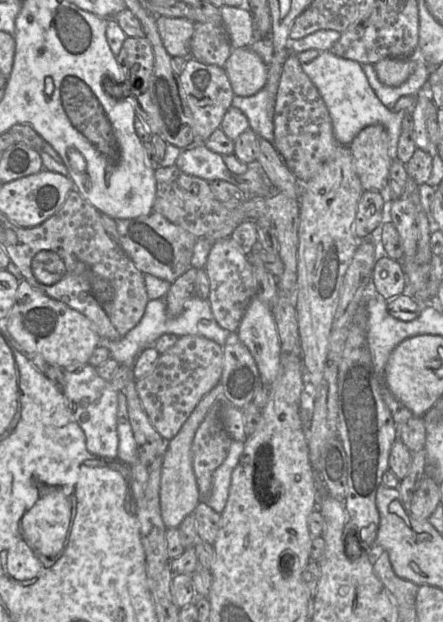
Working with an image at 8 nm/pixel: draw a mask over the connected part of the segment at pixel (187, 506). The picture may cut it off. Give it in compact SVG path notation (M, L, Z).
M218 383L199 402L189 418L173 439L167 442L167 450L163 457L160 483L160 510L163 523L168 528L178 528L186 516L192 514L200 502L200 493L192 465L192 442L195 433L211 407L222 399L223 386Z

